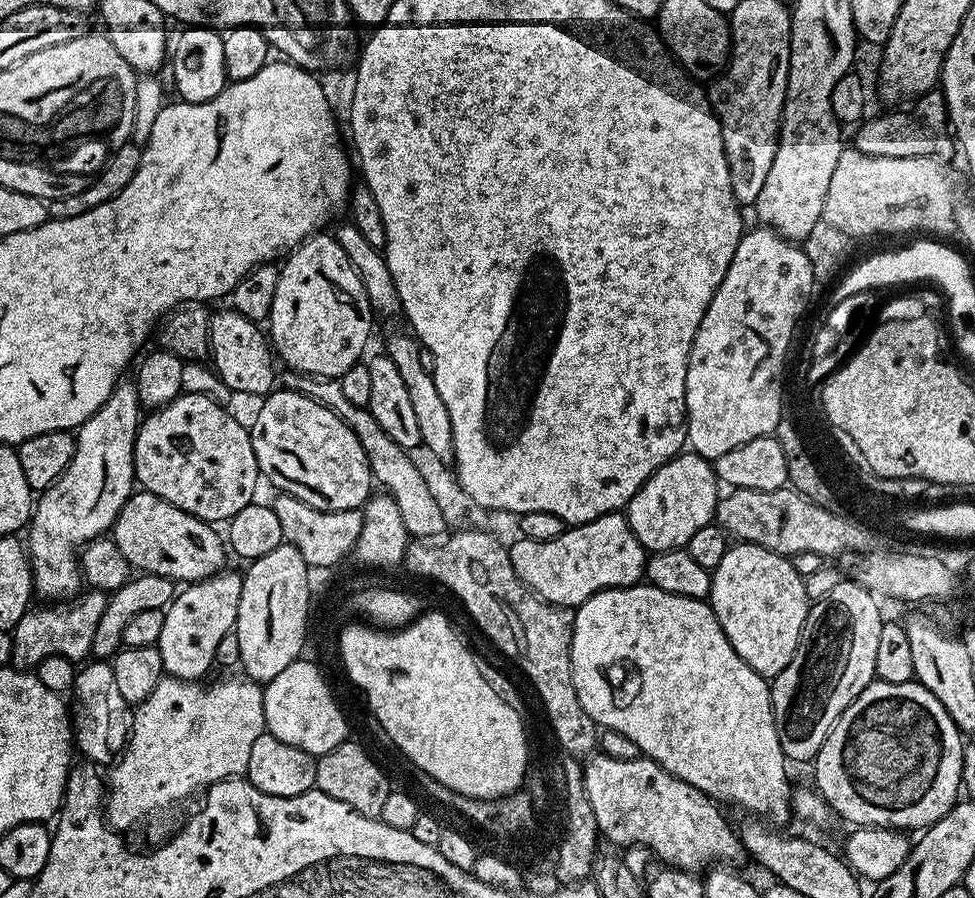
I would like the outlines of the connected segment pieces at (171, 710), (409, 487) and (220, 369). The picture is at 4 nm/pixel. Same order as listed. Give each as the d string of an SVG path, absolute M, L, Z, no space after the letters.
M237 674L236 677L233 678L233 680L220 680L217 682L217 684L208 684L209 682L193 682L190 680L176 680L174 677L170 675L165 675L156 685L154 686L154 690L150 693L149 696L146 697L144 701L142 701L140 704L135 705L134 711L132 713L132 730L128 736L128 741L125 747L123 748L123 753L111 765L110 770L112 770L112 788L110 784L110 791L107 793L106 796L106 819L111 825L115 831L121 833L121 834L128 834L128 831L131 830L131 828L140 828L143 826L143 824L148 824L151 822L152 819L155 818L155 816L160 816L163 814L164 811L167 810L167 808L172 808L175 806L175 804L180 804L183 802L184 799L187 798L187 796L192 796L195 794L196 791L199 793L201 790L207 789L208 785L210 784L217 784L219 780L225 779L225 778L240 778L245 775L248 771L248 763L250 762L250 749L254 747L254 741L259 738L261 734L265 732L265 726L264 726L264 690L263 687L257 681L250 680L245 678L243 675Z
M292 374L289 377L287 387L291 391L300 392L303 396L308 396L311 400L317 400L319 404L326 406L358 438L368 463L372 466L375 483L379 487L381 484L384 487L381 489L384 489L395 500L409 537L443 537L446 523L442 510L438 508L438 502L430 494L425 479L422 478L421 474L418 474L418 469L411 462L406 449L398 446L398 442L394 442L394 438L390 438L390 434L386 434L386 430L382 430L382 426L378 426L378 418L374 418L374 414L367 408L354 406L354 402L350 402L350 398L346 398L346 394L342 394L339 379L303 374Z
M231 310L220 313L217 311L212 317L210 338L210 360L214 371L232 394L241 392L244 396L263 398L273 391L277 361L274 359L274 349L265 329L257 321L242 318L242 314Z

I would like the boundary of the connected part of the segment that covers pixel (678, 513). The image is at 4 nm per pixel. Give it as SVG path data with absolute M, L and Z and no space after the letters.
M691 450L666 462L634 494L626 506L630 530L649 553L683 548L702 526L713 523L718 499L713 465Z

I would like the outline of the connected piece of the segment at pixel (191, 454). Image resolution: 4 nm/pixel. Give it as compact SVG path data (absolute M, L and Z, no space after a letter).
M188 393L176 397L155 414L143 417L136 432L134 446L135 483L143 491L154 494L199 520L229 522L243 507L257 499L256 483L261 483L262 473L254 454L252 434L228 413L229 409L210 396Z

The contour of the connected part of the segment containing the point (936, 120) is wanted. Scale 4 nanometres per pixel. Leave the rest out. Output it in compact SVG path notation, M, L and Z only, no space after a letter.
M939 90L925 92L919 97L920 116L907 116L904 112L888 112L885 116L876 116L873 120L865 119L855 129L856 140L854 146L862 154L870 154L874 158L918 158L930 156L933 158L945 158L954 149L954 140L949 132L948 108L944 105L944 94Z

